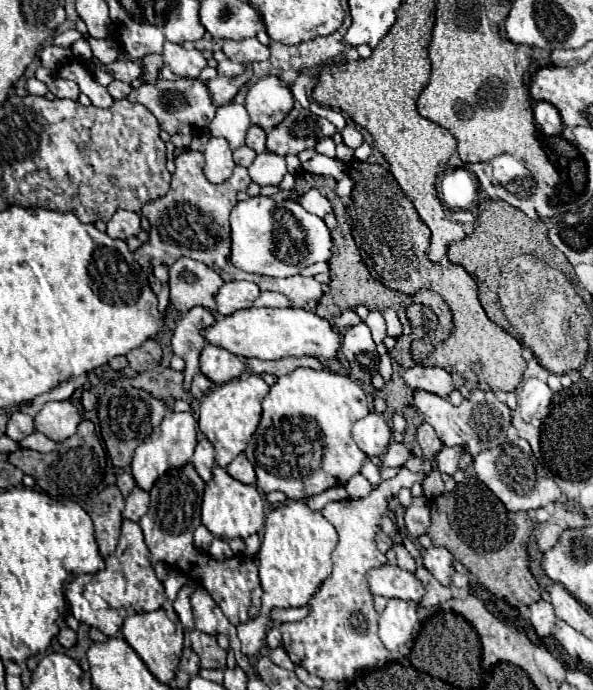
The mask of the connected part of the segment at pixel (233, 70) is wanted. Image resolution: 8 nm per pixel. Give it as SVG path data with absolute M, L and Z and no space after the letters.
M224 60L218 64L218 72L228 76L228 78L234 78L234 76L240 76L244 72L244 66L238 62L232 62L232 60Z

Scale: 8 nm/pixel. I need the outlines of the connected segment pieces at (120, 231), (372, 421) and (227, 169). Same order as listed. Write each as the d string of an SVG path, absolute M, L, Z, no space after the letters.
M116 210L106 226L108 226L110 238L122 238L122 240L126 240L130 236L138 236L138 232L142 230L140 216L136 212L128 212L128 210Z
M370 412L362 420L358 420L352 428L354 442L366 456L382 456L390 444L392 430L382 414Z
M210 138L204 156L206 156L204 174L212 184L220 184L230 178L234 160L232 160L232 150L228 148L228 142L224 138Z

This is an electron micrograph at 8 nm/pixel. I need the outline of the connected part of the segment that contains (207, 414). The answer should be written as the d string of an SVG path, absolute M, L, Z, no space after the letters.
M246 374L242 378L230 380L222 386L214 386L212 392L202 400L200 404L200 418L198 418L198 426L202 430L202 434L212 442L212 446L216 448L216 464L220 468L226 468L226 472L244 482L244 484L256 484L256 474L252 464L248 462L248 458L242 454L252 438L252 434L258 428L260 422L260 414L262 414L262 400L268 394L270 386L262 380L262 376L258 374Z

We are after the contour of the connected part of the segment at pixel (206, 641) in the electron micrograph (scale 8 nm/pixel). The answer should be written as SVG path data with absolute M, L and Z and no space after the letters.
M200 630L190 632L192 650L200 658L200 666L208 670L224 670L226 668L226 652L218 646L216 636L204 634Z

